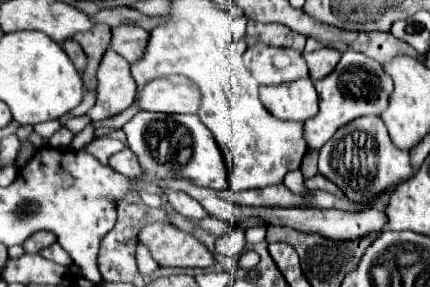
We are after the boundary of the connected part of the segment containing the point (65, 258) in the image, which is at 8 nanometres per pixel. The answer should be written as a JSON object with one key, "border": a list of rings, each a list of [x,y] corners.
{"border":[[[53,244],[53,246],[45,248],[43,252],[39,252],[39,256],[47,258],[47,260],[53,260],[55,264],[61,264],[61,266],[69,266],[71,264],[71,256],[59,244]]]}

